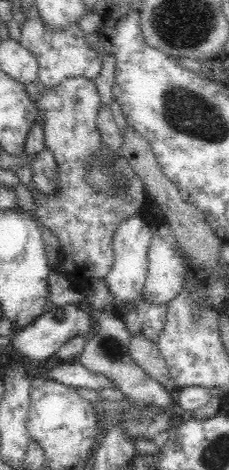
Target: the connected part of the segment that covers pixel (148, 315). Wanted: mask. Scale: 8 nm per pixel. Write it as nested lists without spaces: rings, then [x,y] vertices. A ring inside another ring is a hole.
[[[141,293],[131,303],[124,303],[116,298],[114,310],[117,317],[123,320],[131,338],[143,336],[157,343],[166,322],[168,303],[151,303],[144,293]]]

